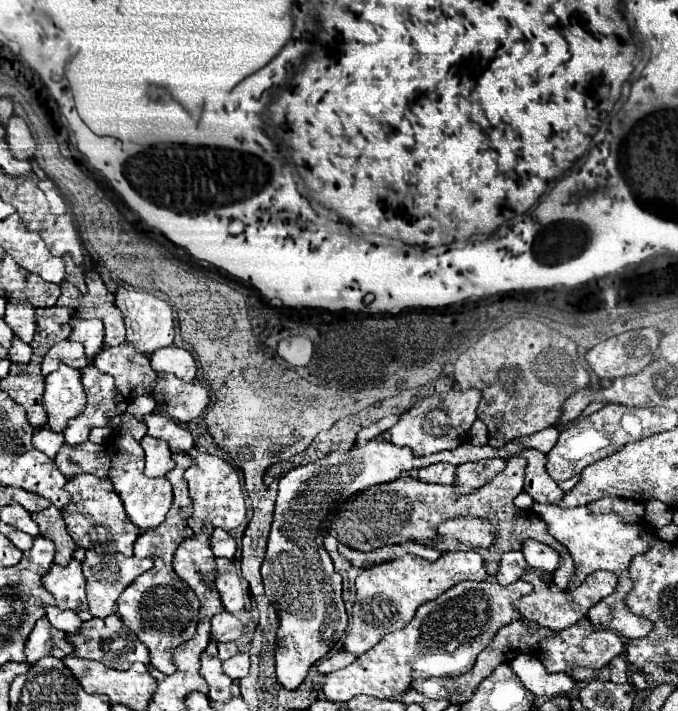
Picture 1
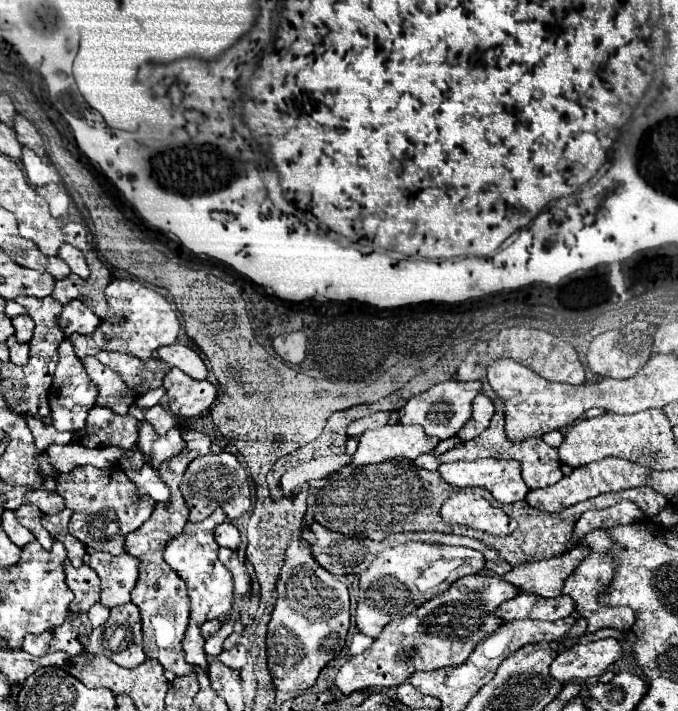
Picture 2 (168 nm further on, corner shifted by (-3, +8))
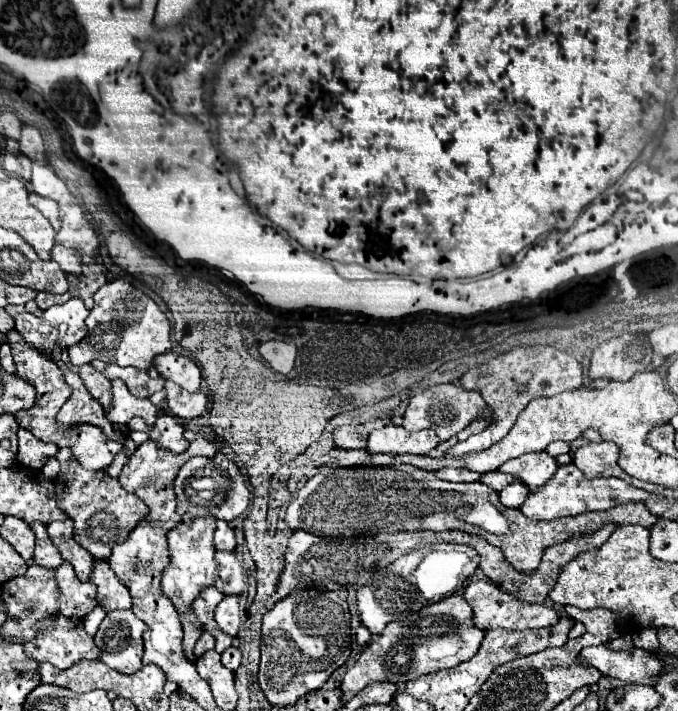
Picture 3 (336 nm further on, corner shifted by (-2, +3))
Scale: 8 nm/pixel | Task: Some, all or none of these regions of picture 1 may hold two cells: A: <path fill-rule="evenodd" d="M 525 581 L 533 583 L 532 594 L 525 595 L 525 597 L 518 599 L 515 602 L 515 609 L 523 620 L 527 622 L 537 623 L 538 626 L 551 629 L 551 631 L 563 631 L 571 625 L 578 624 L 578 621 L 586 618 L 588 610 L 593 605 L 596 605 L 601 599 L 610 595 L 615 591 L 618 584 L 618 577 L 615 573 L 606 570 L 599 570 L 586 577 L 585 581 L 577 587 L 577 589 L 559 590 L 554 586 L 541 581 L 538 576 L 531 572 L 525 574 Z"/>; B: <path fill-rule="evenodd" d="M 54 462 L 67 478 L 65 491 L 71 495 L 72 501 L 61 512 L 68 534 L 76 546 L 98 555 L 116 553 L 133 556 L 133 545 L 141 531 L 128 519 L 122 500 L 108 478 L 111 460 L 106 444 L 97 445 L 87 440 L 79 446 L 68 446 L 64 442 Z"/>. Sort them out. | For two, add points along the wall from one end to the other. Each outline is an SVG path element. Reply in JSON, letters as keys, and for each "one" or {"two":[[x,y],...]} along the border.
{"A":"one","B":{"two":[[107,478],[86,472],[76,474],[67,479]]}}

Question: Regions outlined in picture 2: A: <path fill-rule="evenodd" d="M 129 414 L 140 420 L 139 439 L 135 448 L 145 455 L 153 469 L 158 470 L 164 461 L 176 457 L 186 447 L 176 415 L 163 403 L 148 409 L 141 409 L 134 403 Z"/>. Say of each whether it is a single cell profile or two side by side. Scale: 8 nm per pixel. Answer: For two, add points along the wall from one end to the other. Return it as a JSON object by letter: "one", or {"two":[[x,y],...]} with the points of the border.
{"A":{"two":[[140,420],[146,420],[161,435],[166,434],[174,427],[178,427]]}}

